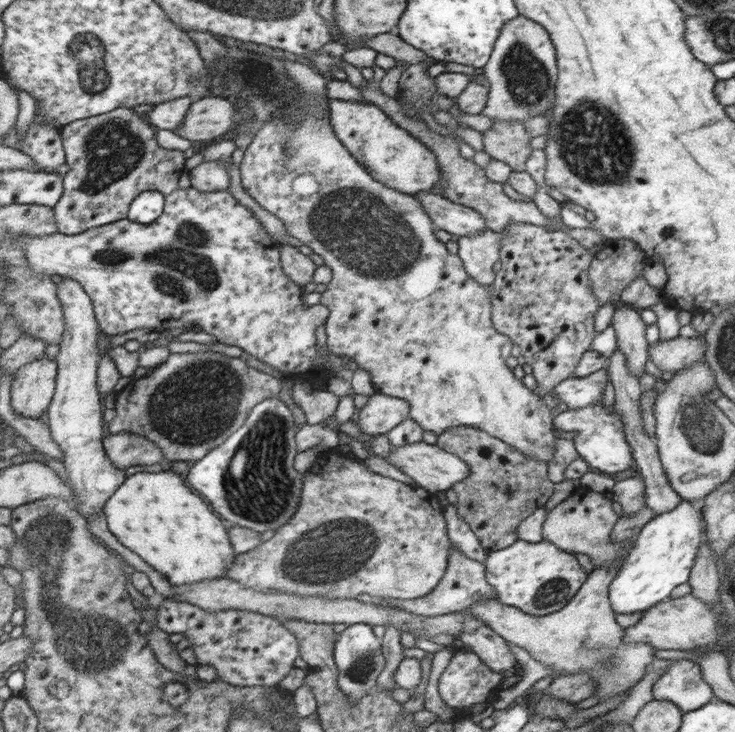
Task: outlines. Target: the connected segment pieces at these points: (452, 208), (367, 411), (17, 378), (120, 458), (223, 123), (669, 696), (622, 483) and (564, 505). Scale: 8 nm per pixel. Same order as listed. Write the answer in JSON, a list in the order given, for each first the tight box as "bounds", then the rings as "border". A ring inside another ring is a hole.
[{"bounds":[417,192,487,236],"border":[[[422,192],[417,194],[420,205],[437,225],[439,230],[445,230],[450,235],[471,236],[487,227],[484,217],[472,208],[455,204],[443,195]]]},{"bounds":[357,393,410,435],"border":[[[373,393],[357,414],[361,433],[383,435],[408,418],[410,404],[403,399]]]},{"bounds":[12,356,58,418],"border":[[[46,356],[24,364],[13,376],[12,407],[24,417],[39,418],[52,403],[58,362]]]},{"bounds":[104,431,164,469],"border":[[[130,431],[109,434],[104,438],[104,447],[113,464],[121,469],[143,465],[158,467],[164,458],[160,448],[148,437]]]},{"bounds":[175,96,233,145],"border":[[[210,96],[191,102],[175,134],[196,145],[201,140],[216,139],[231,126],[233,104],[229,99]]]},{"bounds":[652,660,713,713],"border":[[[689,660],[671,661],[671,665],[653,683],[652,695],[655,700],[668,700],[677,705],[683,713],[697,710],[708,703],[713,692],[708,684],[705,684],[701,676],[701,668],[696,662]]]},{"bounds":[611,474,645,517],"border":[[[624,474],[615,479],[611,488],[613,500],[618,502],[623,509],[623,517],[635,516],[640,508],[645,506],[644,481],[638,474],[628,476]]]},{"bounds":[541,493,630,569],"border":[[[571,493],[564,501],[547,511],[546,519],[541,526],[541,536],[543,541],[548,541],[557,549],[571,554],[581,553],[589,557],[594,569],[615,561],[624,564],[630,548],[627,548],[625,542],[612,543],[611,534],[615,520],[617,514],[613,512],[611,502],[603,494]]]}]

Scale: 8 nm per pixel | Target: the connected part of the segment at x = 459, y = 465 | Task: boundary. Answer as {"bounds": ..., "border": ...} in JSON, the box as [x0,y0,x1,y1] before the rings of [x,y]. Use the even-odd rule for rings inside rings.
{"bounds":[383,441,470,494],"border":[[[423,441],[392,446],[389,455],[383,459],[409,476],[413,480],[414,486],[424,488],[427,492],[434,494],[452,488],[454,484],[470,474],[468,464],[460,457],[445,452],[445,449],[439,448],[437,445],[426,444]]]}

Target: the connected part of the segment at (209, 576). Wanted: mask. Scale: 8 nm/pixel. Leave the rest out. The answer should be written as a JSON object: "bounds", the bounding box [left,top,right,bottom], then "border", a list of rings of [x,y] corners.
{"bounds":[104,468,236,586],"border":[[[153,468],[129,475],[117,489],[104,508],[110,532],[133,553],[138,555],[153,570],[160,572],[172,586],[185,586],[197,582],[223,579],[224,572],[231,568],[236,554],[232,542],[227,542],[227,532],[221,520],[207,508],[207,504],[191,494],[181,478],[173,472]]]}

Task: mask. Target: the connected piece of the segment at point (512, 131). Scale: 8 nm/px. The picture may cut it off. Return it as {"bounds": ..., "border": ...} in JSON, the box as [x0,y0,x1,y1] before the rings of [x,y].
{"bounds":[481,120,531,172],"border":[[[492,120],[490,128],[481,132],[482,150],[491,159],[504,162],[512,172],[523,172],[525,160],[531,152],[529,136],[522,122]]]}

